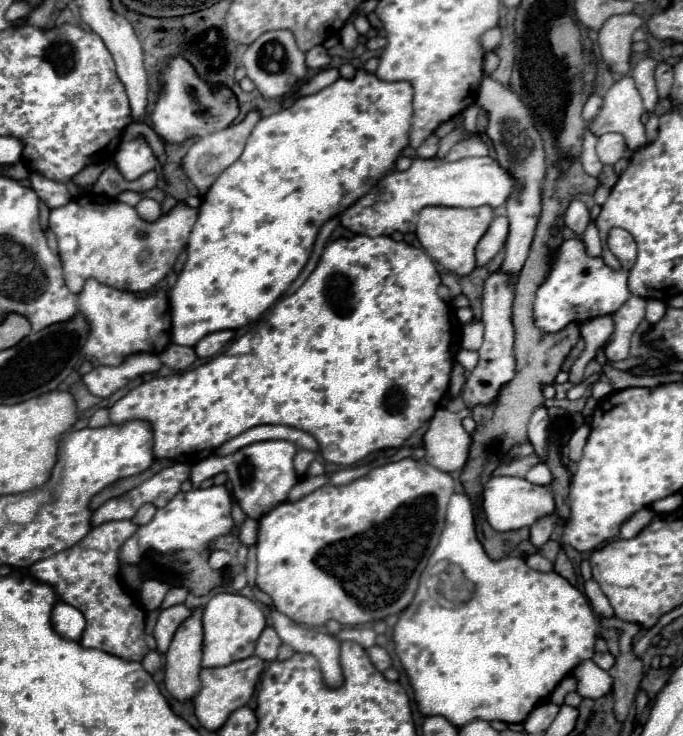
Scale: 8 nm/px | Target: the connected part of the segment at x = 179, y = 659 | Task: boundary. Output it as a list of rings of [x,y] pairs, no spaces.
[[[200,610],[178,628],[174,640],[166,652],[166,676],[164,686],[172,698],[180,702],[188,702],[198,694],[202,686],[200,676],[200,660],[202,660],[202,624]]]

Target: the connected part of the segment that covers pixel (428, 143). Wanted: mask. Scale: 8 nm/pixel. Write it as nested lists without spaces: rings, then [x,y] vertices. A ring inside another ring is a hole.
[[[436,134],[428,136],[428,138],[424,140],[424,144],[422,144],[416,152],[418,152],[420,158],[434,158],[436,152],[438,152],[438,138],[436,138]]]

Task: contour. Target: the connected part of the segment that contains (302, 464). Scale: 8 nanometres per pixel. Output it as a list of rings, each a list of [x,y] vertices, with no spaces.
[[[298,450],[298,452],[296,452],[296,456],[294,456],[294,470],[296,470],[298,480],[304,480],[304,478],[306,478],[308,466],[312,464],[314,458],[316,458],[314,452],[308,452],[308,450]]]

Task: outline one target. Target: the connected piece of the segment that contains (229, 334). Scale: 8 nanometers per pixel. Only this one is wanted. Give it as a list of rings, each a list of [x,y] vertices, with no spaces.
[[[222,330],[222,332],[208,334],[208,336],[204,336],[204,338],[194,346],[194,352],[196,352],[198,358],[212,358],[212,356],[216,356],[232,338],[234,338],[234,332],[232,332],[232,330]]]

